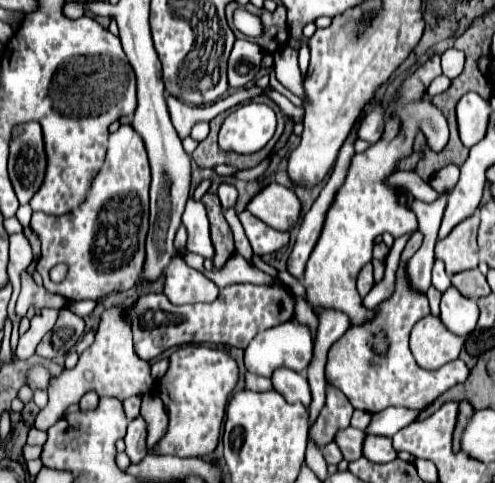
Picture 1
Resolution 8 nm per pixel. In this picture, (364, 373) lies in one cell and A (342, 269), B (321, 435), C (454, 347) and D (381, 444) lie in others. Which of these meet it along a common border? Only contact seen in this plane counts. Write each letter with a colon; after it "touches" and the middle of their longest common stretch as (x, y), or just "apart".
A: touches (364, 322)
B: touches (343, 393)
C: touches (413, 354)
D: apart

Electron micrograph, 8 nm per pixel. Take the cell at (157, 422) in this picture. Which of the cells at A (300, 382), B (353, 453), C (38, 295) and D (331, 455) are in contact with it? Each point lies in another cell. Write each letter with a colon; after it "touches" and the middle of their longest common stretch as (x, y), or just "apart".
A: apart
B: apart
C: apart
D: apart

